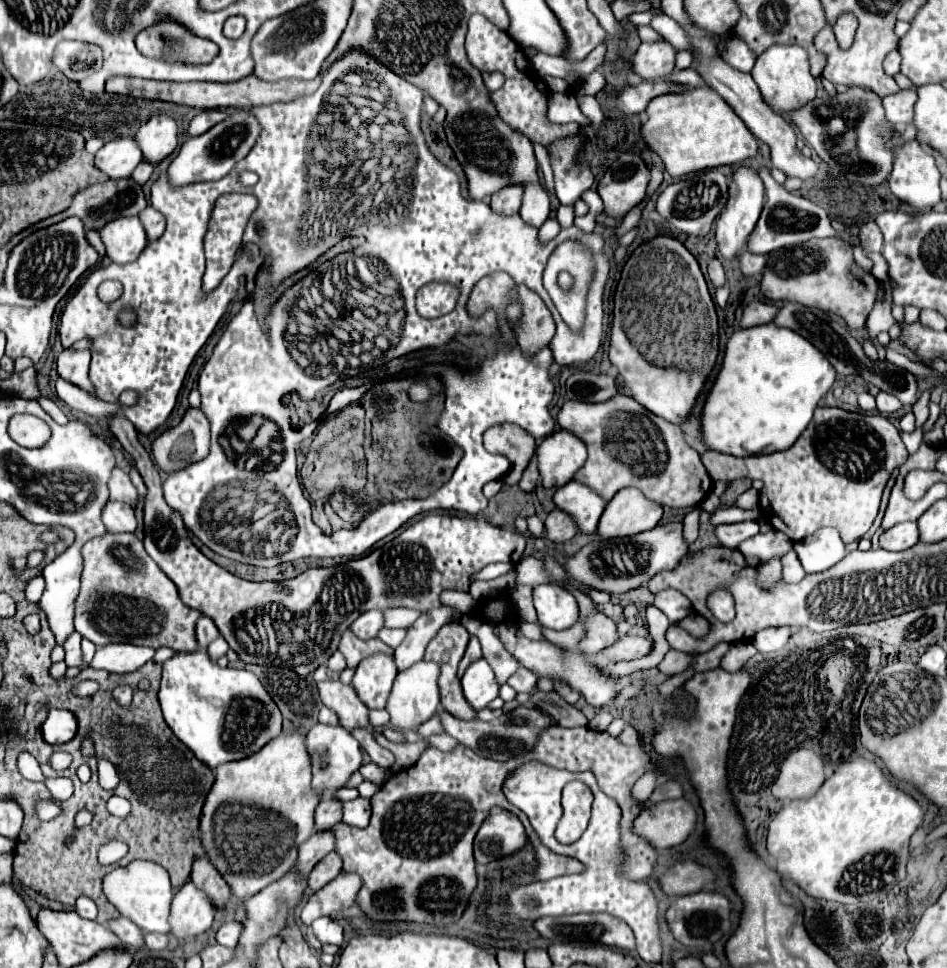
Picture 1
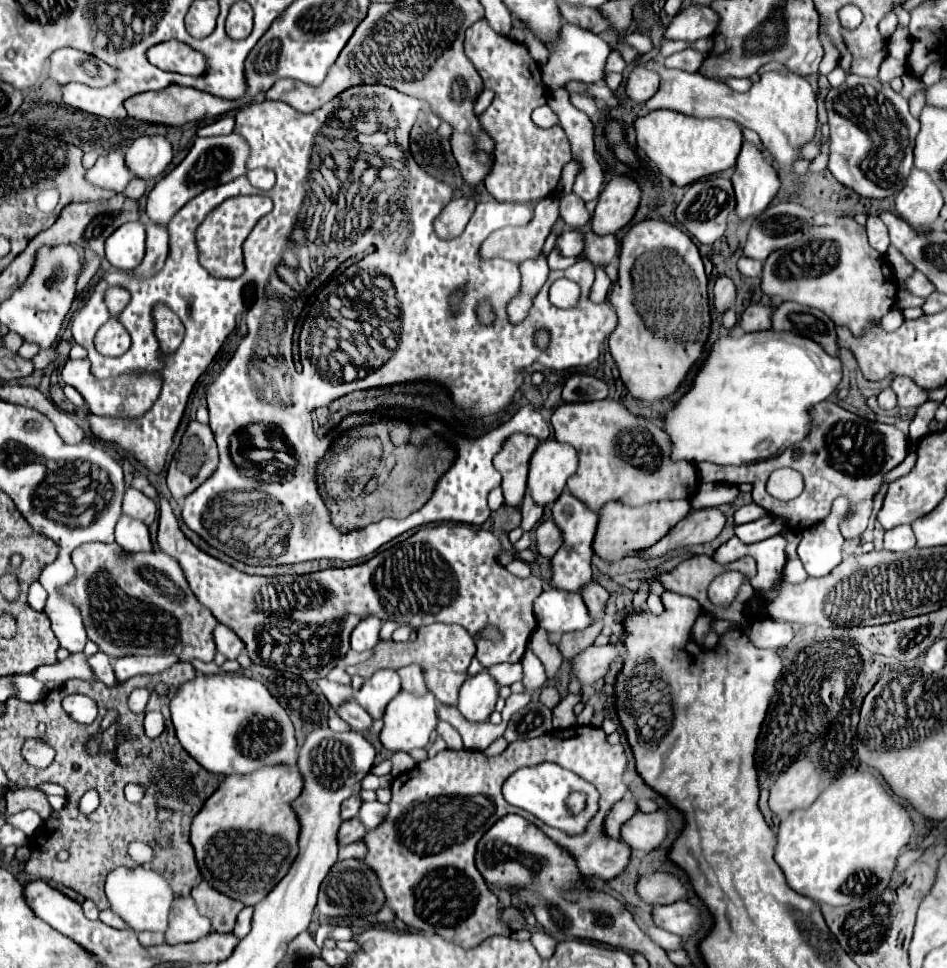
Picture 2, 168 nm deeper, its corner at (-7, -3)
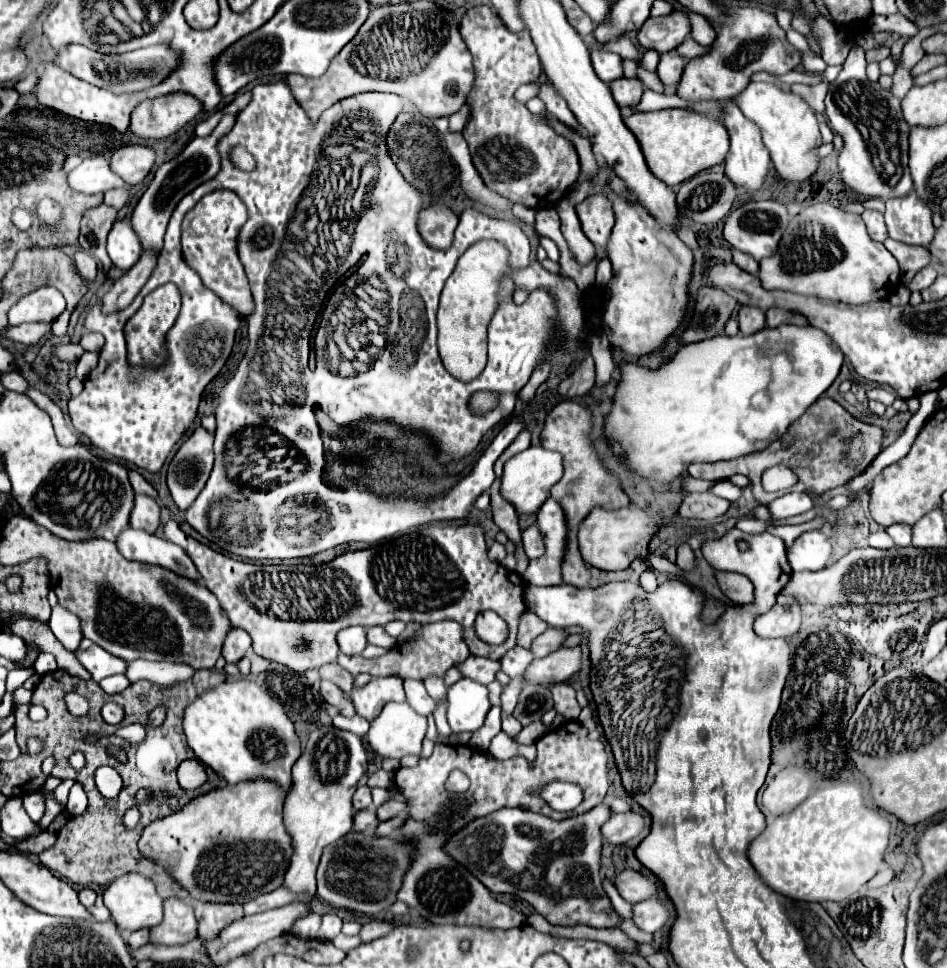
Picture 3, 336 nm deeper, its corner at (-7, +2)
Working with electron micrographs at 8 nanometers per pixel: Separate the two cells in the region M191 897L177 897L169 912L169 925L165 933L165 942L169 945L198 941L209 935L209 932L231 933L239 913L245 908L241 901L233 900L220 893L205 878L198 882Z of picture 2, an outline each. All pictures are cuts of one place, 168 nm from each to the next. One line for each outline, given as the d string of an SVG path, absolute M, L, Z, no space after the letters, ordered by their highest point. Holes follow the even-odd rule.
M205 878L190 893L197 907L212 923L213 932L231 933L239 913L245 908L241 901L220 893Z
M177 897L169 912L165 942L169 945L198 941L213 932L209 917L200 913L192 897Z

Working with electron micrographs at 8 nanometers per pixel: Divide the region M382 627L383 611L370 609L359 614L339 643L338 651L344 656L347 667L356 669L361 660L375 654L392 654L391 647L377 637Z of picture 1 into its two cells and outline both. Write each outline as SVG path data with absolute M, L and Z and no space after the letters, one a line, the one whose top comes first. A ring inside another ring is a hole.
M370 609L359 614L359 618L351 624L350 630L360 640L366 641L377 637L382 627L384 627L383 611Z
M348 629L341 636L338 651L344 656L347 667L356 669L361 660L375 656L375 654L392 654L392 649L380 638L360 640L352 630Z

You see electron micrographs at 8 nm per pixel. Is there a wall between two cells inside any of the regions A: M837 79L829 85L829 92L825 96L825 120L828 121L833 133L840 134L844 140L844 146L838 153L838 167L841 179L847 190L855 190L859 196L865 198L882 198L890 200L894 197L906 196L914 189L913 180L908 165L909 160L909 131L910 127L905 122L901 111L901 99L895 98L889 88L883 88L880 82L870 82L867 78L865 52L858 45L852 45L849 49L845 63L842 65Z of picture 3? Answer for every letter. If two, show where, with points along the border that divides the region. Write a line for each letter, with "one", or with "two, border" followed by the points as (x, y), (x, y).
A: one

